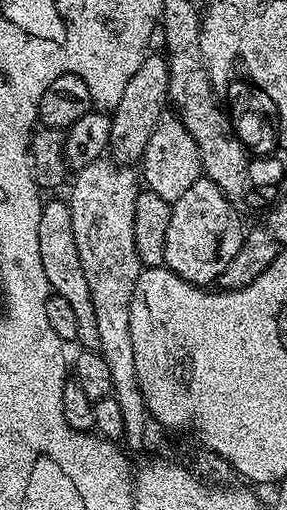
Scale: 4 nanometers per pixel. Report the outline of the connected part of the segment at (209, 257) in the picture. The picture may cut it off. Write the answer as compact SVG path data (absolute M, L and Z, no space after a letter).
M208 178L195 182L183 198L172 201L171 222L167 225L167 246L164 267L170 268L189 284L209 286L220 281L223 270L231 266L231 258L239 254L243 239L243 227L237 217L234 201L228 200Z

